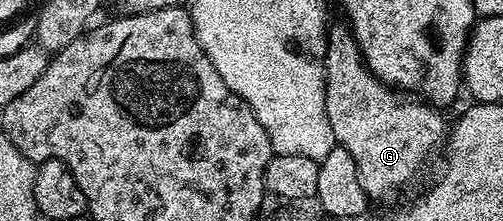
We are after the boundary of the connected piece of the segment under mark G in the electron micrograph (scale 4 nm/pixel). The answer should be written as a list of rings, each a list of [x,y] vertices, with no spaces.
[[[340,23],[341,25],[330,24],[325,35],[325,102],[327,103],[327,119],[331,123],[331,131],[335,135],[337,144],[342,145],[351,155],[351,159],[355,159],[355,168],[359,170],[359,183],[363,183],[363,191],[369,197],[370,202],[389,201],[404,185],[409,185],[417,177],[417,172],[425,165],[425,160],[432,155],[433,152],[438,152],[439,146],[446,140],[447,137],[447,121],[445,125],[445,117],[440,108],[429,104],[427,101],[421,100],[420,97],[404,92],[400,89],[395,89],[391,85],[386,85],[380,81],[376,75],[365,65],[363,55],[357,46],[357,40],[353,37],[353,33],[349,30],[348,24]]]

